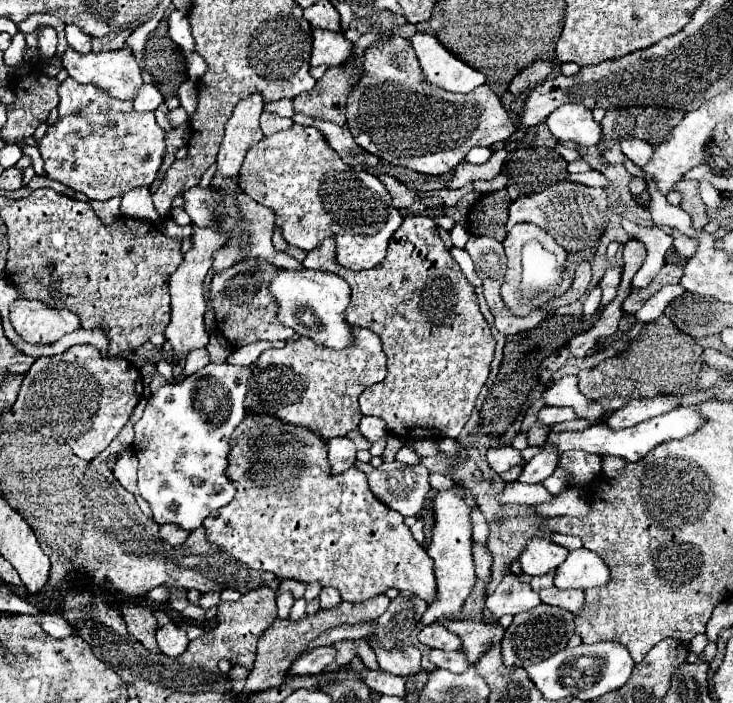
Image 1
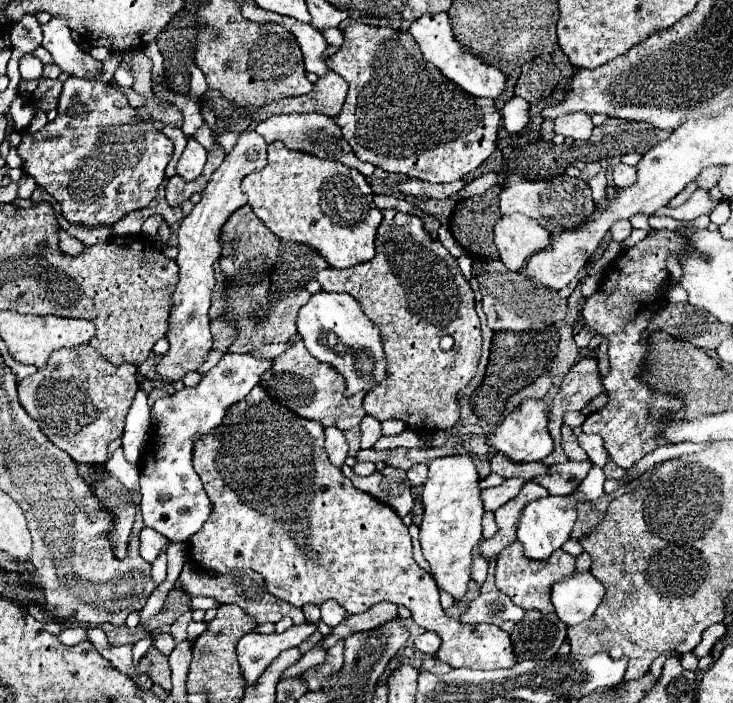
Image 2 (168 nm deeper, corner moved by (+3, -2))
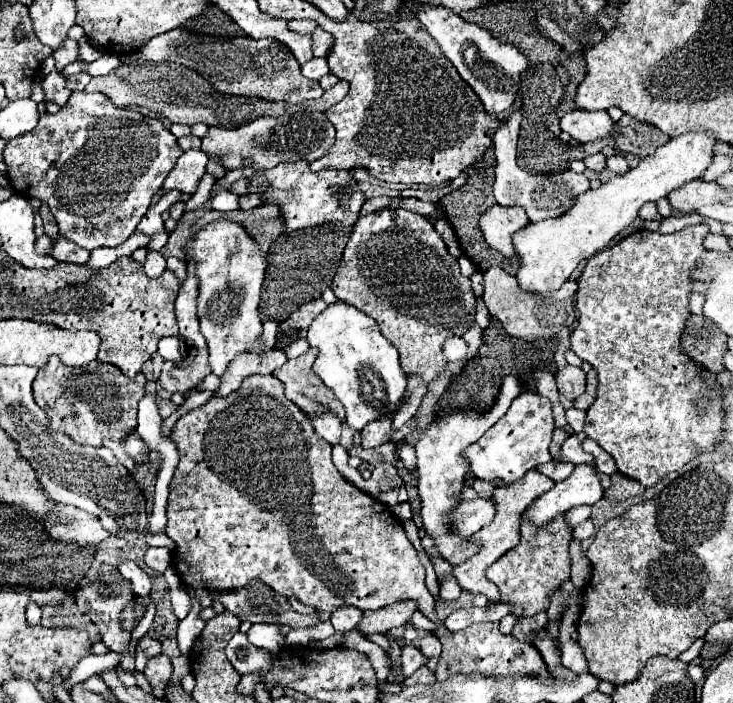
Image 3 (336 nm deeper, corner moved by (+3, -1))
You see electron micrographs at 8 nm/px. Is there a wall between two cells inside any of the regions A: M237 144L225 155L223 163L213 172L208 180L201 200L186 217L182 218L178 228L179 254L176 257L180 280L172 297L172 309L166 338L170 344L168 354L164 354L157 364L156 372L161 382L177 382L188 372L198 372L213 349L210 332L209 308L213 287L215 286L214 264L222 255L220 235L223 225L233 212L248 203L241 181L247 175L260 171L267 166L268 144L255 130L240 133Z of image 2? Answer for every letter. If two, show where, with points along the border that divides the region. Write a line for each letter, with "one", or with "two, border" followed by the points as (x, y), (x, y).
A: one

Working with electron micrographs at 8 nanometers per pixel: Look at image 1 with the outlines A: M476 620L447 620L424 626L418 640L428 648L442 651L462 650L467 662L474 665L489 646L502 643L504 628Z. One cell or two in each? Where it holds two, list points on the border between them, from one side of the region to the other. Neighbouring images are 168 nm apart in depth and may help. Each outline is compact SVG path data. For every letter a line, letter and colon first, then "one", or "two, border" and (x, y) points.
A: two, border (443, 622), (443, 625), (461, 640), (461, 648)

